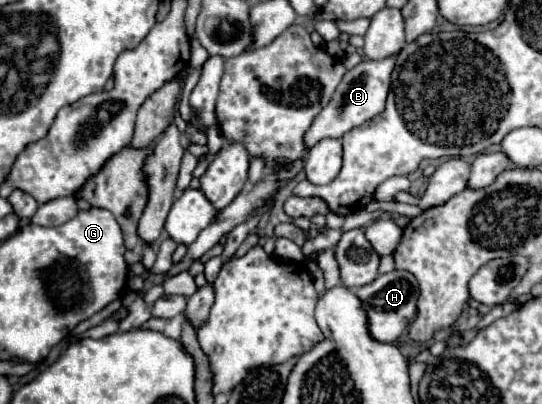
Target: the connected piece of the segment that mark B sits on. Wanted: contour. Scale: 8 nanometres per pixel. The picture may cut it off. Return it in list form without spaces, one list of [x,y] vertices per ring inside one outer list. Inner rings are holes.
[[[386,57],[380,61],[362,61],[360,65],[356,65],[354,69],[350,69],[342,83],[338,85],[332,101],[322,109],[322,113],[316,117],[316,121],[312,123],[312,127],[308,129],[308,133],[304,135],[304,141],[308,147],[316,145],[320,139],[324,137],[342,137],[344,133],[348,133],[350,129],[354,129],[356,125],[362,125],[364,121],[370,121],[372,117],[380,115],[384,111],[384,103],[386,103],[386,95],[390,89],[390,75],[394,69],[396,57]]]

